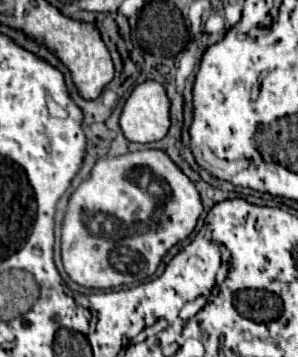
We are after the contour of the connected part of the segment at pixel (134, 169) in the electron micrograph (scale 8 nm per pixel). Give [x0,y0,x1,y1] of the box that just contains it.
[60,149,202,289]

